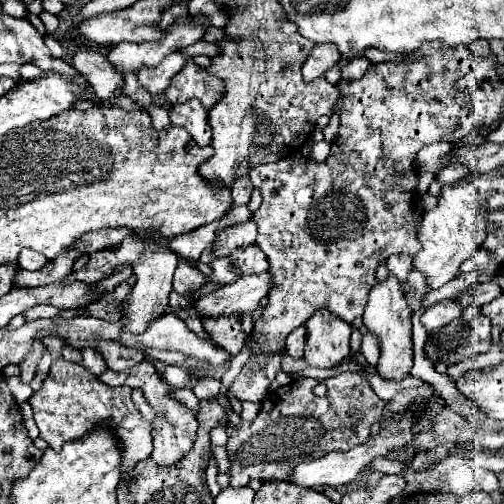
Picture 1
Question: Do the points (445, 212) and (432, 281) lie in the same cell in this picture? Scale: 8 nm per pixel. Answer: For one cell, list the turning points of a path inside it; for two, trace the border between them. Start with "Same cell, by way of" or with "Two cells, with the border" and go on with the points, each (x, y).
Same cell, by way of (439, 272)

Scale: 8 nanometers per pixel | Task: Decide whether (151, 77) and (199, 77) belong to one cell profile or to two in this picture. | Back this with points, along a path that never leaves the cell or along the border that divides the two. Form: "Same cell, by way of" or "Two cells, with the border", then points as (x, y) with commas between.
Two cells, with the border (164, 93), (166, 87), (169, 86), (169, 84), (171, 83), (173, 76), (176, 76), (182, 69), (184, 69), (189, 60)

